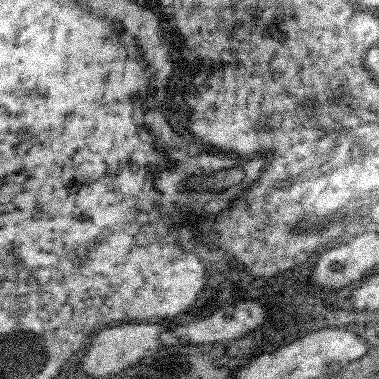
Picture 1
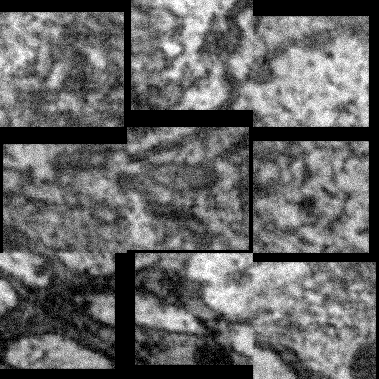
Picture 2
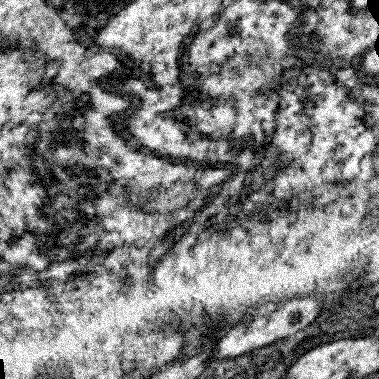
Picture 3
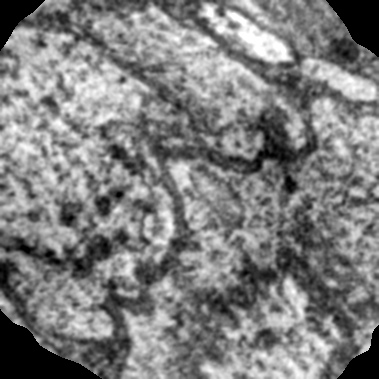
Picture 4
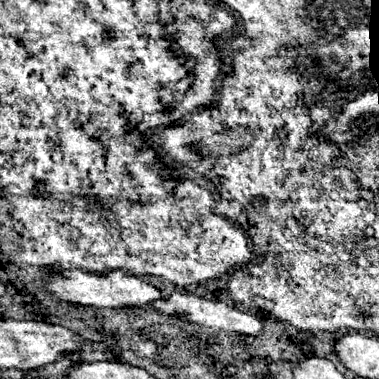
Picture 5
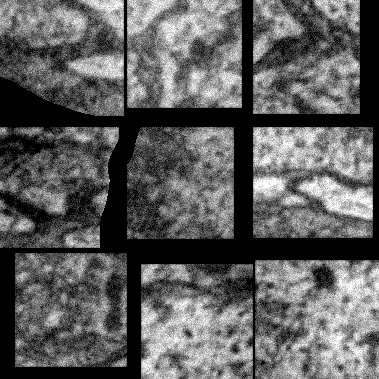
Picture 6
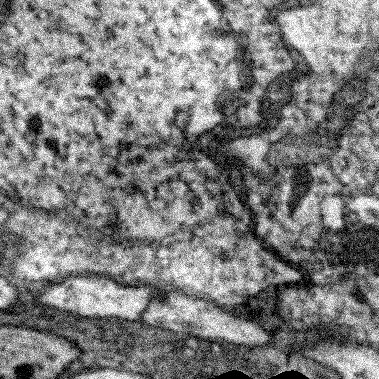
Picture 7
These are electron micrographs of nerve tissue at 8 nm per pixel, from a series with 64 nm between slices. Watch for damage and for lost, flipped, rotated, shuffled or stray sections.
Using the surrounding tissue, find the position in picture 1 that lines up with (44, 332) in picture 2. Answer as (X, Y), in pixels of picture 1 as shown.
(335, 327)

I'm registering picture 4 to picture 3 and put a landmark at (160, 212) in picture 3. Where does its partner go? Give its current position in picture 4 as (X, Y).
(221, 181)

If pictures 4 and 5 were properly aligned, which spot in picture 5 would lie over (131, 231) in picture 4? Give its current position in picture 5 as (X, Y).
(167, 69)

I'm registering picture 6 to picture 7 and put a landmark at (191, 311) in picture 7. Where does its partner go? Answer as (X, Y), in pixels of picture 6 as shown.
(281, 186)

